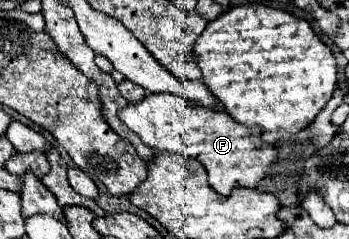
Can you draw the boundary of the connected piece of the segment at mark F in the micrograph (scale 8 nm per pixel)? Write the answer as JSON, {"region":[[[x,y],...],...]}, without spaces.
{"region":[[[147,95],[143,101],[129,103],[127,109],[119,111],[119,119],[123,119],[123,123],[153,151],[179,153],[197,159],[209,175],[209,185],[221,195],[229,195],[231,189],[239,185],[257,187],[265,177],[267,167],[277,161],[277,149],[263,143],[259,135],[251,133],[245,125],[239,125],[229,113],[189,105],[189,101],[179,95]]]}

